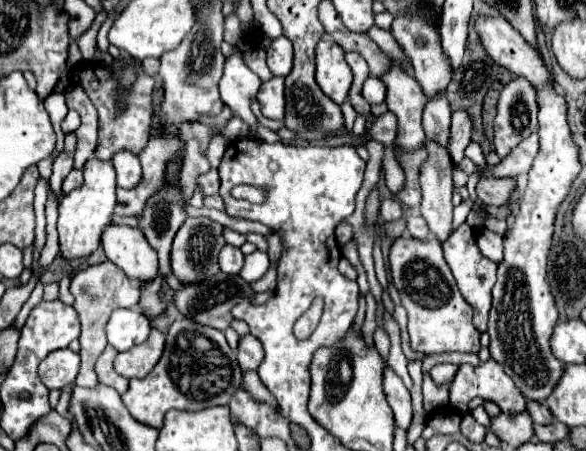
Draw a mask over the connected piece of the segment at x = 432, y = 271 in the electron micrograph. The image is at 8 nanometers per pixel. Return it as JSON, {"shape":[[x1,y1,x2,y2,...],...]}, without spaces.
{"shape":[[399,236,389,252,391,282,401,296,409,316,411,348,423,354,439,352,479,352,479,330,473,326,473,308,461,296,457,282,443,258,441,242]]}

